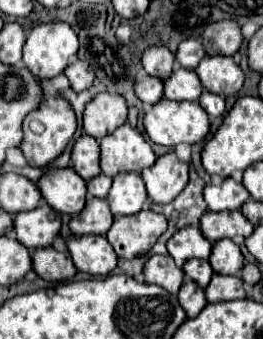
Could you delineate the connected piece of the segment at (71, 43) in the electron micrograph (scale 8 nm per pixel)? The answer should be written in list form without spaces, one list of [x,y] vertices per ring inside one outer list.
[[[39,23],[27,35],[23,45],[23,61],[39,79],[51,79],[65,71],[77,57],[79,41],[73,29],[63,23]]]

